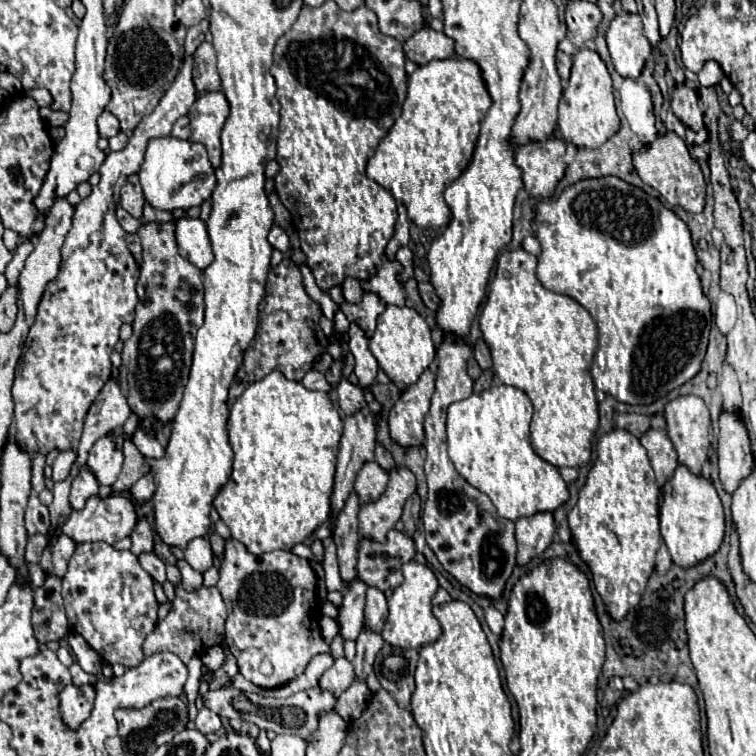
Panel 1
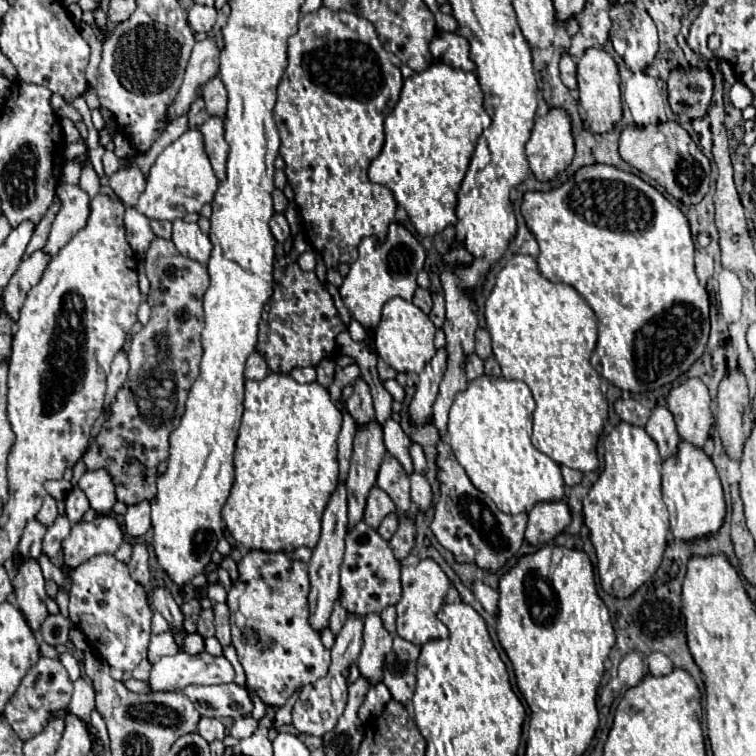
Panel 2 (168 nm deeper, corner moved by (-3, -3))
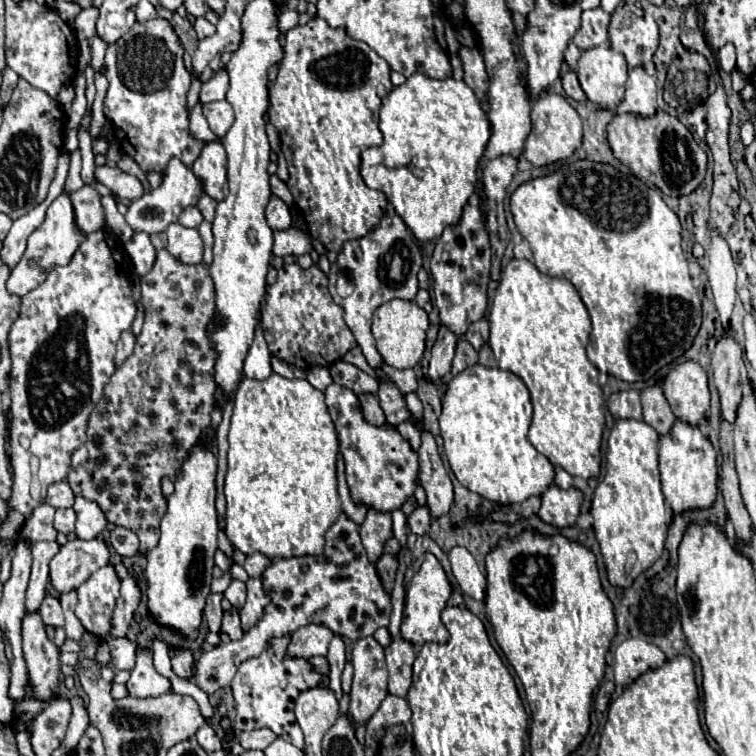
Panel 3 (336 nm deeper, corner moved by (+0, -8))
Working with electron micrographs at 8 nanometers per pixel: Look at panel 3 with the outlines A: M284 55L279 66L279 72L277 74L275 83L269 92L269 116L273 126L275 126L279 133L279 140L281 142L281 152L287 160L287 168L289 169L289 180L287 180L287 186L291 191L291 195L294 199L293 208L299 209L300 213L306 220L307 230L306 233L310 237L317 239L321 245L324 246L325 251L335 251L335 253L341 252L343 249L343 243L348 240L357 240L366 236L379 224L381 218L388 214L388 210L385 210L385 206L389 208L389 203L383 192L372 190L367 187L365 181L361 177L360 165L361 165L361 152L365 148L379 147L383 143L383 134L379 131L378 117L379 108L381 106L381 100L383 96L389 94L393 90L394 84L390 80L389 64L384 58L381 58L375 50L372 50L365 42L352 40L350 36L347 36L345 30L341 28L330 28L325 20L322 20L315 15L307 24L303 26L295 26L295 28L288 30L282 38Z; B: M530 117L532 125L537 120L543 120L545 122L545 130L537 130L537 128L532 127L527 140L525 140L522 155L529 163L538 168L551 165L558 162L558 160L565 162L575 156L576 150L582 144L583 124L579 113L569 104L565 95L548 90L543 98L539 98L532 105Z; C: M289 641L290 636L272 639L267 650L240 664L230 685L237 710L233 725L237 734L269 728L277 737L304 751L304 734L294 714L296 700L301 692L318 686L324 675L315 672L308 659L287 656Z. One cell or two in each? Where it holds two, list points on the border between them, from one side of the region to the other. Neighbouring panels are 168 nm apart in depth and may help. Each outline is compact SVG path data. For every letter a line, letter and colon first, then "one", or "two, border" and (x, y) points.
A: one
B: one
C: one

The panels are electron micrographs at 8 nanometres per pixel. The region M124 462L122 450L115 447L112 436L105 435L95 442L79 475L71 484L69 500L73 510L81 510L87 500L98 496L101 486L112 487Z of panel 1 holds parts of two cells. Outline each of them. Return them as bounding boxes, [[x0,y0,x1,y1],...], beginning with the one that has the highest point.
[[86,435,124,487],[69,465,99,510]]

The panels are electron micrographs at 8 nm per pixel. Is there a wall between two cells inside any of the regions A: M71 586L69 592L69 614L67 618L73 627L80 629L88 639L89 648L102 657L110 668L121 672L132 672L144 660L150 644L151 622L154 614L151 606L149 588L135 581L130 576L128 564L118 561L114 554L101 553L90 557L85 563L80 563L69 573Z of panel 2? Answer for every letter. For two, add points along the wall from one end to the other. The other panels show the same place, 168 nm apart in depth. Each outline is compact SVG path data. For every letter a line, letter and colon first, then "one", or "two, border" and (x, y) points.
A: one

